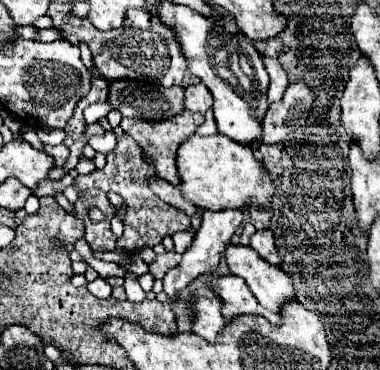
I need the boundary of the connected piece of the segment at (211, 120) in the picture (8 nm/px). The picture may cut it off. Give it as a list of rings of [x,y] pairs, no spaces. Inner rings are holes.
[[[209,109],[205,113],[205,123],[197,129],[197,135],[217,135],[219,129],[217,129],[217,123],[215,123],[215,117],[213,117],[213,109]]]

